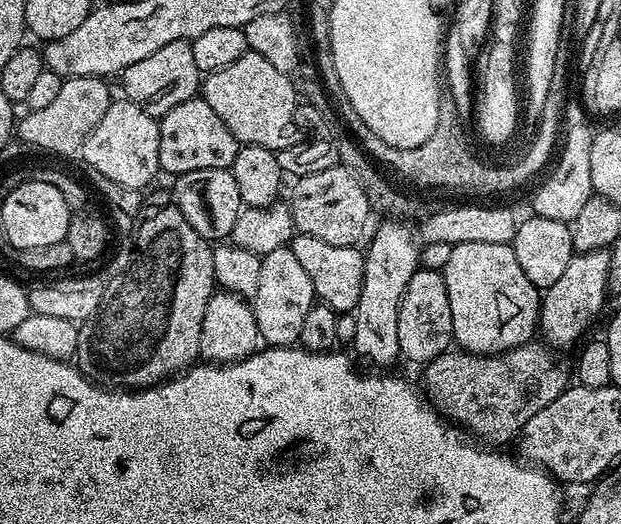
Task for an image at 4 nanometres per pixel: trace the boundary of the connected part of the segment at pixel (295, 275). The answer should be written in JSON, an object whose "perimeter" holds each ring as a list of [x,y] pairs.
{"perimeter":[[[289,245],[263,254],[261,259],[260,285],[256,287],[256,296],[252,299],[259,339],[266,346],[293,346],[300,336],[300,328],[304,328],[308,308],[316,304],[312,280],[308,280],[308,272],[304,272],[296,256],[292,256]]]}

